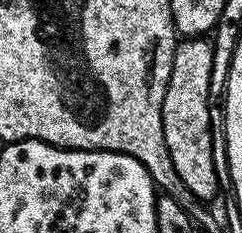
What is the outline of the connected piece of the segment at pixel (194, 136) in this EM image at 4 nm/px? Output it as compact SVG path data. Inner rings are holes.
M187 36L176 45L173 56L173 68L169 76L169 84L163 101L163 131L165 144L169 148L169 156L173 156L173 168L177 168L177 176L185 180L185 188L193 192L202 202L210 203L211 198L220 197L221 191L217 180L217 168L213 168L213 140L211 131L211 73L215 70L216 43L207 36Z

